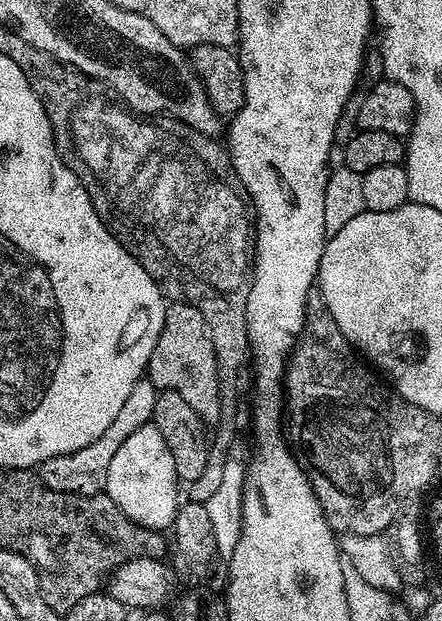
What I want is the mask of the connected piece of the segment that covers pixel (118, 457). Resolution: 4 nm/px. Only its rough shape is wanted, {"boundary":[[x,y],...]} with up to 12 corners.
{"boundary":[[150,423],[127,435],[104,492],[135,524],[165,531],[177,468]]}

